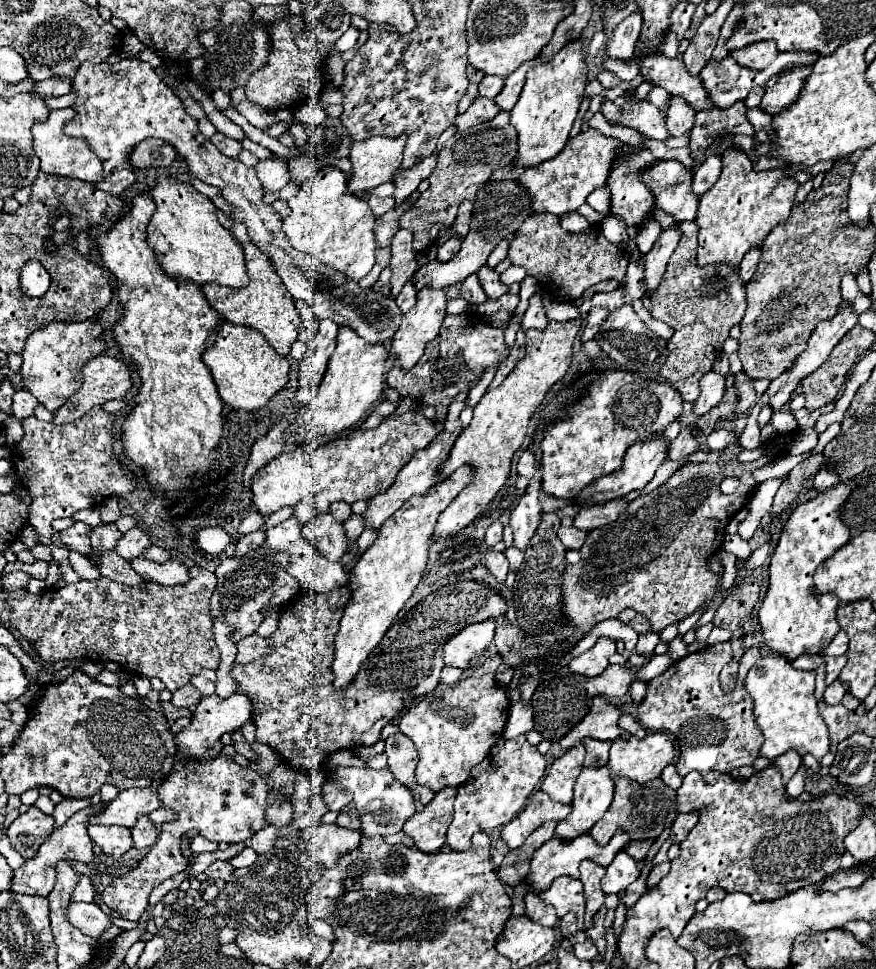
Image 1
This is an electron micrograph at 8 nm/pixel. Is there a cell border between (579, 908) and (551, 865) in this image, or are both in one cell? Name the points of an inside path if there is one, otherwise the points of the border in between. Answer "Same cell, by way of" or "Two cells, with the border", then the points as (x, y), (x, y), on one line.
Two cells, with the border (539, 893), (548, 890), (548, 887), (550, 887), (550, 885), (555, 881), (555, 878), (558, 878), (559, 876), (567, 875), (571, 878), (580, 879)

